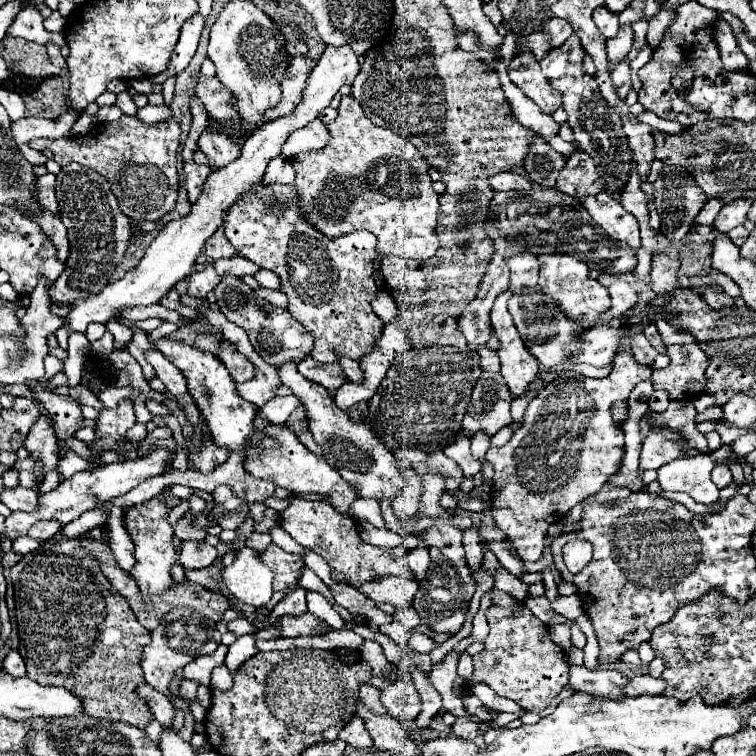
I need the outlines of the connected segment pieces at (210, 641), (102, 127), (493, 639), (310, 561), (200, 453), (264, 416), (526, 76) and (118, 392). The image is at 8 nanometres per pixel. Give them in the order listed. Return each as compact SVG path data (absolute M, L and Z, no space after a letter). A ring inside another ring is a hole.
M175 608L171 612L167 612L161 620L161 624L151 630L151 642L143 648L141 654L141 668L145 674L147 684L151 684L155 690L167 694L168 698L172 698L176 705L179 705L185 713L184 725L178 731L179 735L186 742L190 742L195 733L195 719L192 716L188 703L182 698L174 696L169 692L169 682L173 678L173 672L177 668L183 668L185 664L189 664L191 660L195 660L197 656L205 656L215 652L215 648L221 644L221 634L215 626L213 620L209 620L207 616L191 610L191 608Z
M121 116L115 122L99 122L85 136L77 138L39 138L31 140L27 146L43 152L51 150L59 166L79 162L85 168L101 172L111 184L113 194L119 200L121 210L131 220L159 220L165 212L175 206L179 192L179 174L177 174L177 148L179 148L179 124L169 118L153 126L141 122L135 116Z
M489 608L487 610L487 622L489 622L489 634L483 640L485 648L483 652L473 656L473 680L487 684L497 696L509 698L517 702L527 712L541 712L551 704L551 700L565 688L569 682L569 664L565 662L565 652L561 646L557 646L551 636L549 628L533 616L527 608L523 608L521 616L511 616L509 608Z
M307 552L305 554L305 564L329 586L331 584L331 576L329 576L329 566L325 564L325 560L319 556L319 554L313 554L313 552Z
M205 436L205 448L195 450L195 452L189 452L189 460L197 466L199 472L205 472L205 474L207 474L207 472L213 472L217 466L225 464L227 456L229 456L227 448L215 446L215 444L209 440L209 436Z
M293 394L277 396L277 398L269 400L263 408L259 408L259 416L255 418L255 426L263 428L269 422L271 424L283 424L291 416L291 412L300 406L303 406L301 400L297 396L293 396Z
M523 52L511 60L509 78L523 90L527 98L531 98L539 106L543 114L553 114L561 106L559 92L551 88L547 78L541 74L539 62L529 52Z
M130 385L121 388L109 386L98 395L98 398L104 403L105 407L113 409L117 407L120 400L128 398L132 392L133 388Z

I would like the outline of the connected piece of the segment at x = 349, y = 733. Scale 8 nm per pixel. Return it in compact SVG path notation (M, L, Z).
M353 716L349 720L349 724L339 732L339 740L349 742L357 750L367 750L373 746L373 740L371 740L371 736L359 716Z

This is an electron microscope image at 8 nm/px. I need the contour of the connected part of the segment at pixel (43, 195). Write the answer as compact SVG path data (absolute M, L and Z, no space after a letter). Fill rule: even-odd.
M45 174L45 176L37 176L35 180L35 198L37 204L51 212L53 216L59 216L59 206L55 200L55 176L53 174Z

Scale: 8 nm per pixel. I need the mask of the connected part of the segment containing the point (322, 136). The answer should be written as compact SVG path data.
M319 120L309 122L305 128L295 130L287 142L281 148L281 154L287 158L293 158L299 152L311 152L311 150L319 150L327 144L327 130L325 124Z

